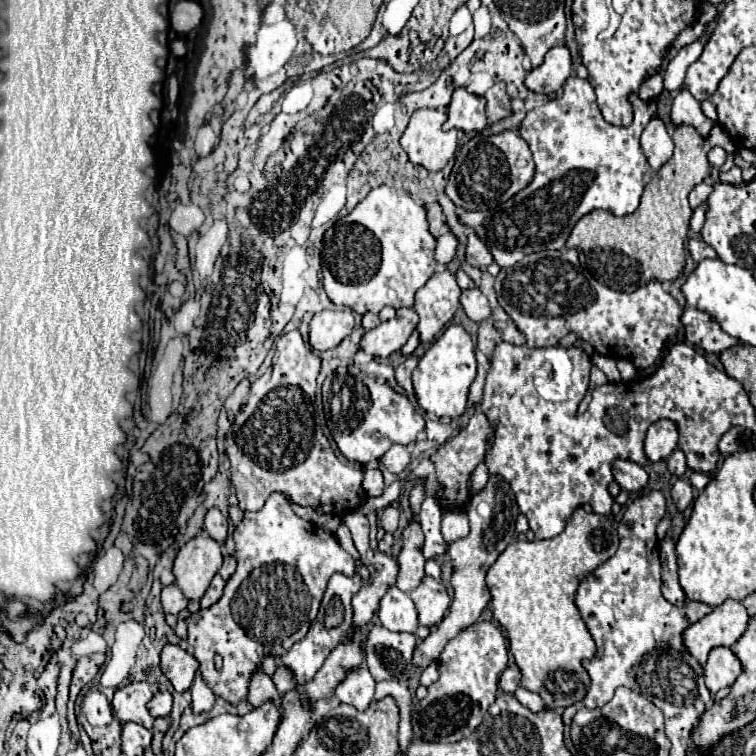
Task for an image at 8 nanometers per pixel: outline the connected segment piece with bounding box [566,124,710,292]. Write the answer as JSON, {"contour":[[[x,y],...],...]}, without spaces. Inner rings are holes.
{"contour":[[[678,126],[672,140],[674,156],[646,184],[640,206],[634,214],[618,218],[610,212],[592,212],[592,216],[584,216],[584,220],[572,228],[566,242],[566,248],[576,248],[580,252],[582,268],[592,272],[598,282],[612,290],[634,292],[652,278],[672,282],[684,272],[684,238],[688,236],[692,216],[688,192],[710,174],[710,164],[706,158],[708,144],[694,126]]]}

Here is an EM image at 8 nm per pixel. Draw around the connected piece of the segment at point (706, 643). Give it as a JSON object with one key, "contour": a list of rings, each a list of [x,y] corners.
{"contour":[[[726,600],[714,608],[704,620],[698,620],[684,632],[684,646],[700,664],[706,664],[708,652],[716,646],[734,646],[748,626],[748,612],[742,602]]]}

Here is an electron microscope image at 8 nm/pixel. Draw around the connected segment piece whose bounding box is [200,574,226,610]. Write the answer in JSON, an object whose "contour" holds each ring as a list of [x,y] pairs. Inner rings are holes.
{"contour":[[[216,574],[214,578],[212,578],[212,584],[210,584],[210,588],[208,588],[208,592],[202,596],[202,600],[200,600],[200,604],[202,604],[202,608],[206,610],[206,608],[210,608],[212,604],[216,604],[218,600],[220,600],[220,596],[222,596],[222,590],[224,590],[224,580],[220,578],[220,574]]]}

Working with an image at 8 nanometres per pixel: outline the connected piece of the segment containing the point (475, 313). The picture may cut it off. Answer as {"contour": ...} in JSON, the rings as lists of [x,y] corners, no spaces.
{"contour":[[[474,288],[474,290],[464,290],[460,302],[462,302],[462,308],[464,308],[466,316],[468,316],[470,320],[478,322],[478,324],[484,322],[484,320],[488,320],[490,314],[492,314],[490,304],[488,304],[488,298],[486,298],[478,288]]]}

